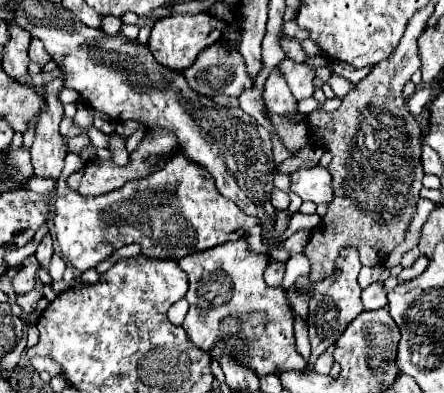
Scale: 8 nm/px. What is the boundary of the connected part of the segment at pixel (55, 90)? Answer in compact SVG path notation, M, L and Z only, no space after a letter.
M62 77L44 85L42 95L48 99L48 111L40 115L34 143L30 147L34 177L42 177L42 179L58 179L64 167L66 145L58 131L58 125L64 115L62 103L58 101L60 89L62 89Z

